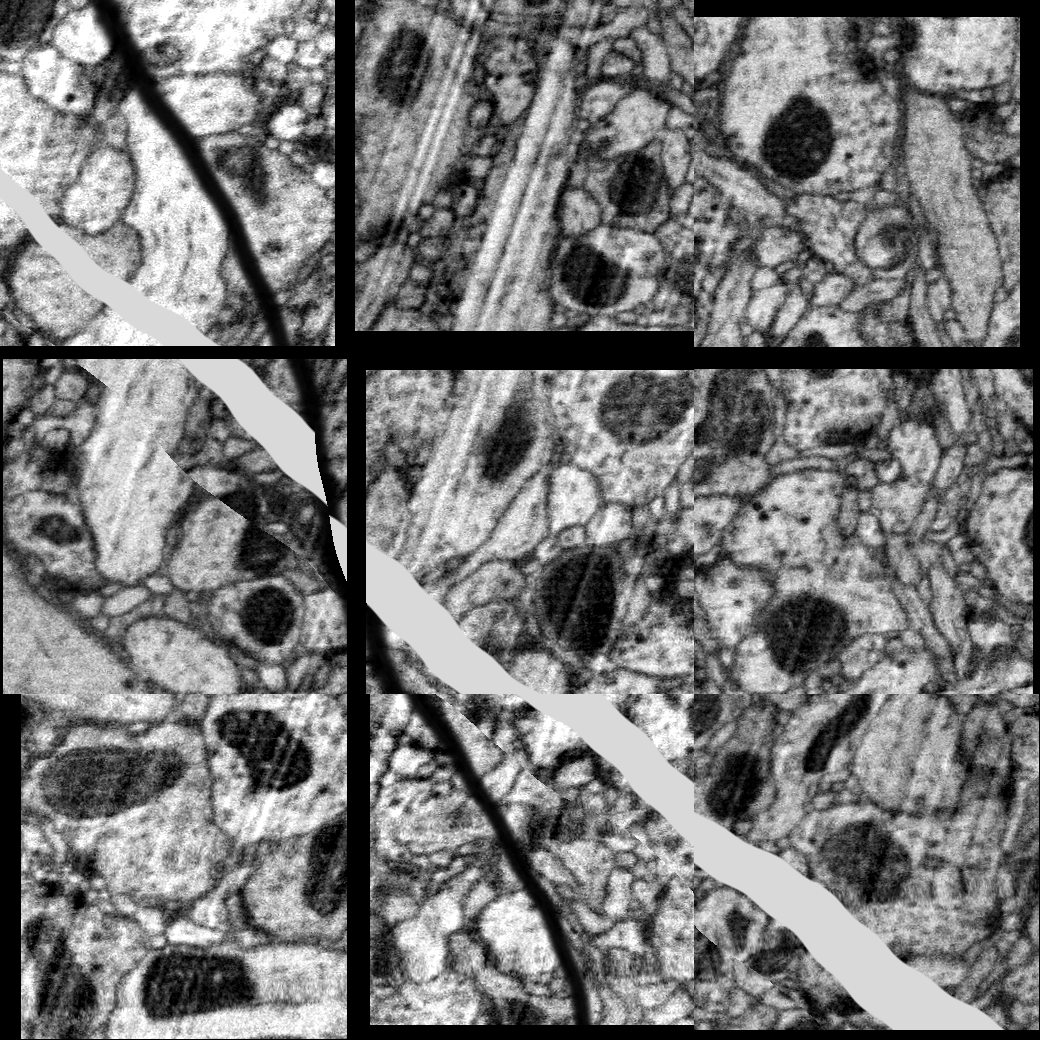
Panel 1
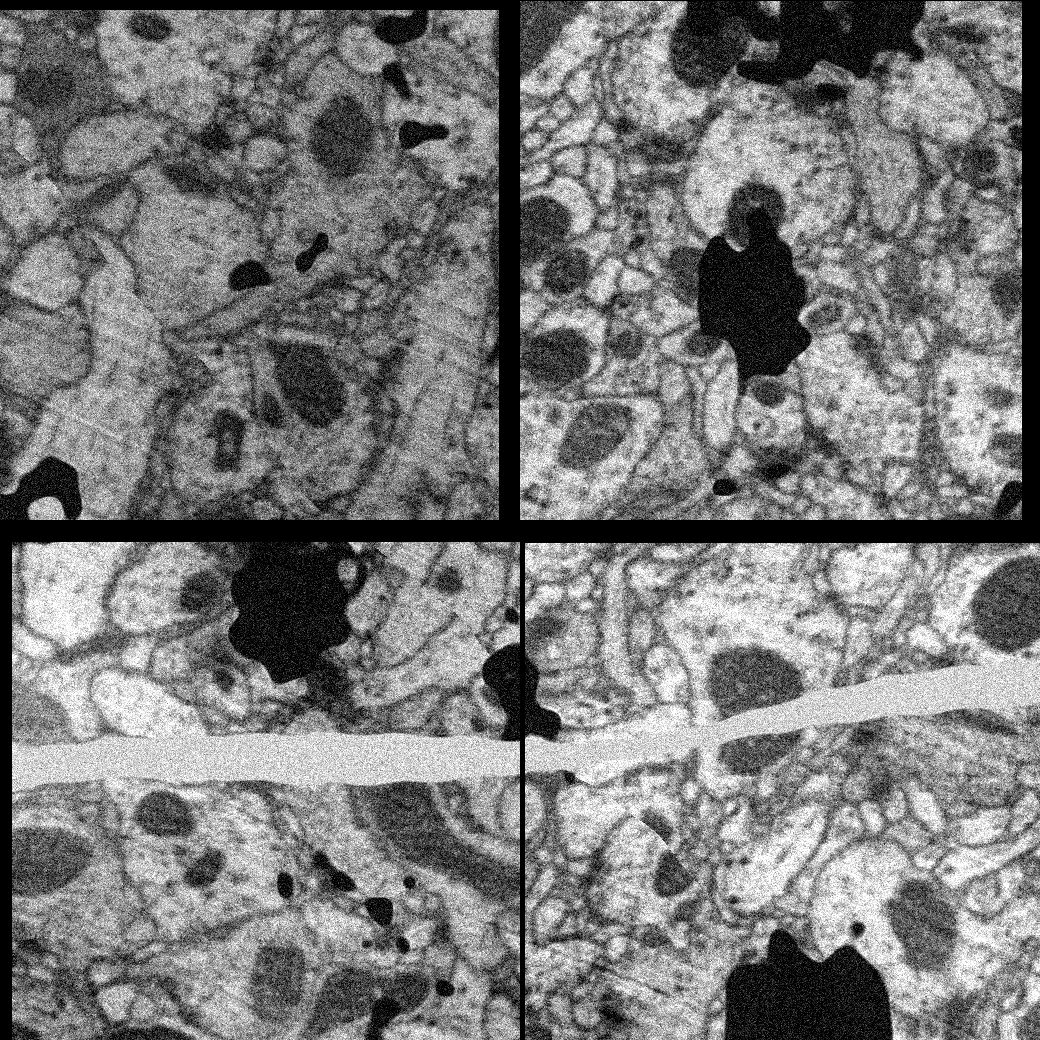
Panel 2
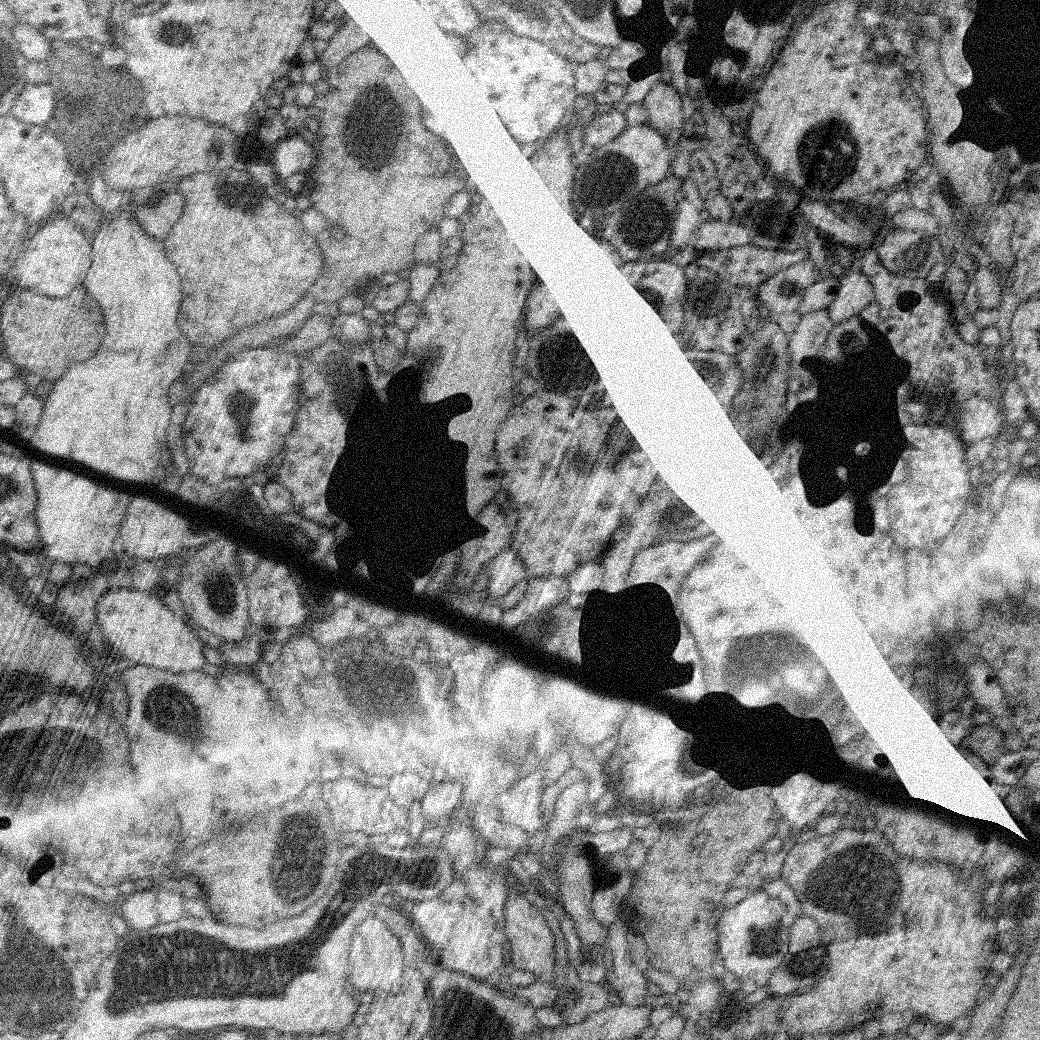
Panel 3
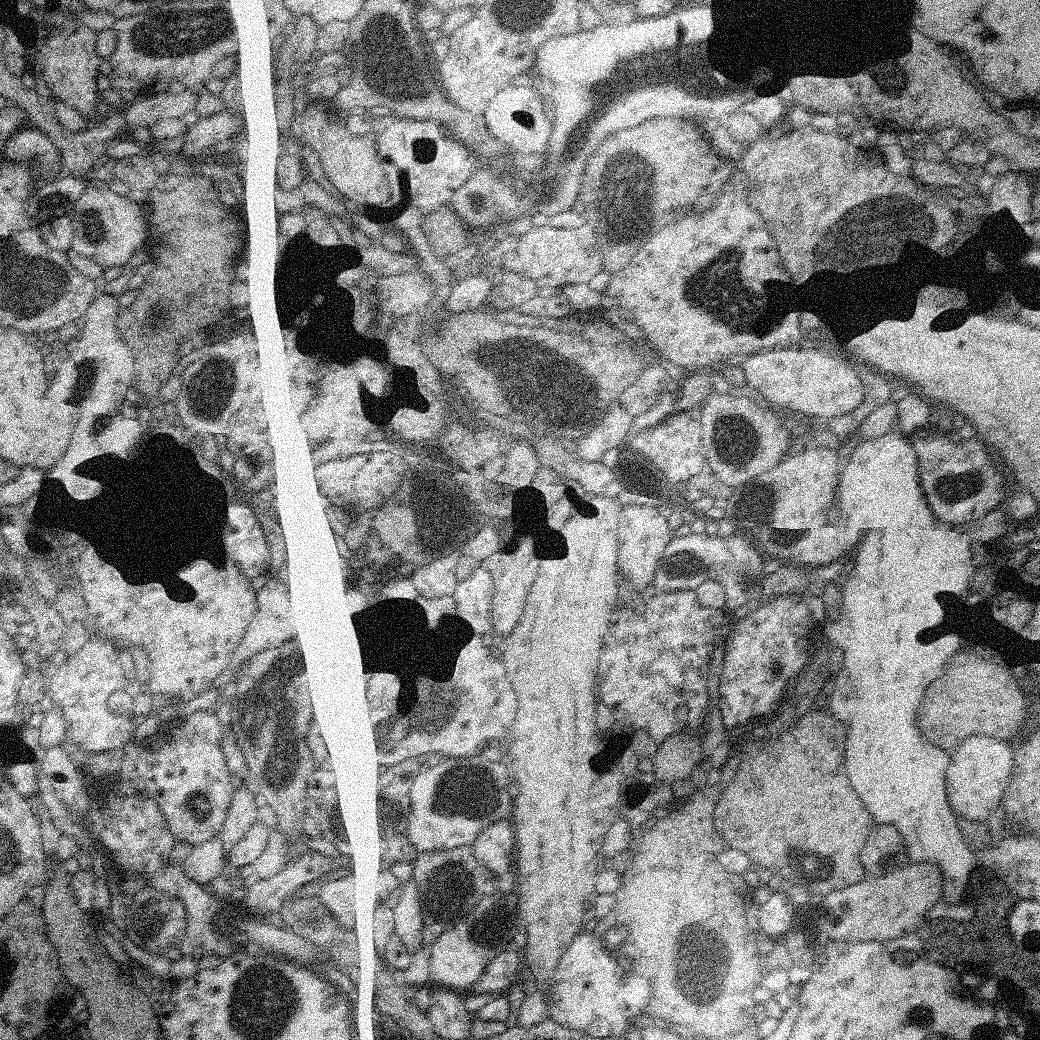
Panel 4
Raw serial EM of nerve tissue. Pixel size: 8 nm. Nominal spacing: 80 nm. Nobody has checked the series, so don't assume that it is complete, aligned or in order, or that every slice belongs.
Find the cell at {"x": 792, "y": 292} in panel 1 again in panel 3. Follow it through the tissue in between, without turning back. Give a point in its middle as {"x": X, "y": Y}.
{"x": 804, "y": 347}

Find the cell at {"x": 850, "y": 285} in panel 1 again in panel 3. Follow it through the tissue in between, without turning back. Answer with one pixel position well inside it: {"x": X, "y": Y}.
{"x": 857, "y": 291}

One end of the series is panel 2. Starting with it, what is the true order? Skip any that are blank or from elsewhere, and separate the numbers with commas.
2, 3, 4, 1

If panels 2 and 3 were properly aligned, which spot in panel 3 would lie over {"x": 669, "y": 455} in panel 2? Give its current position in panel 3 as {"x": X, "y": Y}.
{"x": 757, "y": 407}

